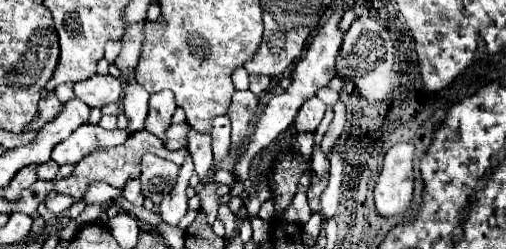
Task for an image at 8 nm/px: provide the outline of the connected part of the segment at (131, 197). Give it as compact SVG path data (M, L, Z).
M134 177L134 179L128 179L128 181L126 181L126 185L122 187L122 197L124 197L126 201L130 201L132 205L142 207L144 197L142 197L142 193L140 193L140 177Z

